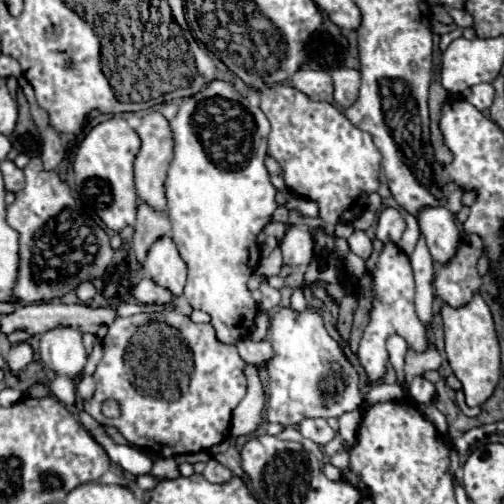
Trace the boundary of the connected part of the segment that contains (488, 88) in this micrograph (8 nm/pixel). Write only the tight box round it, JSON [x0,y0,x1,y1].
[461,84,493,112]

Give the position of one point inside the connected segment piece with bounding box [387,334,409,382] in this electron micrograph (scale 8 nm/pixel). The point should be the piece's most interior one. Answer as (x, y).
(397, 347)

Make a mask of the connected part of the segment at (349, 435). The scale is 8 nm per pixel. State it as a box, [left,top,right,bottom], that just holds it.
[339,410,363,444]

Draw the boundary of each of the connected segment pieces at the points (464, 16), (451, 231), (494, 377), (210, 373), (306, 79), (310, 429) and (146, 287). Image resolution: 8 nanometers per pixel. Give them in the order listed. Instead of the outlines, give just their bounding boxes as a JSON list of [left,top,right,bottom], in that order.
[[449,8,473,28],[419,206,461,264],[441,294,501,406],[83,310,247,458],[291,68,333,104],[299,418,337,446],[133,278,173,304]]

